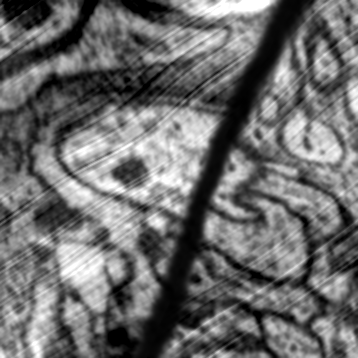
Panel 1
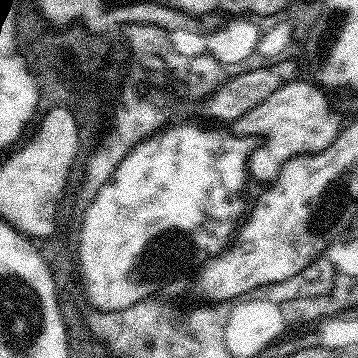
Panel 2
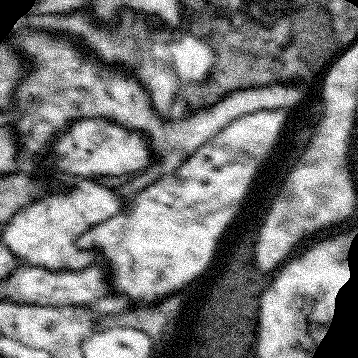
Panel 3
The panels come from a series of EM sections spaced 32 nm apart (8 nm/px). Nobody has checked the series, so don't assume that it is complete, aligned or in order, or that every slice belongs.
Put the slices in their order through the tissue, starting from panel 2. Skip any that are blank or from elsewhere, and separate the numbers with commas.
2, 1, 3

